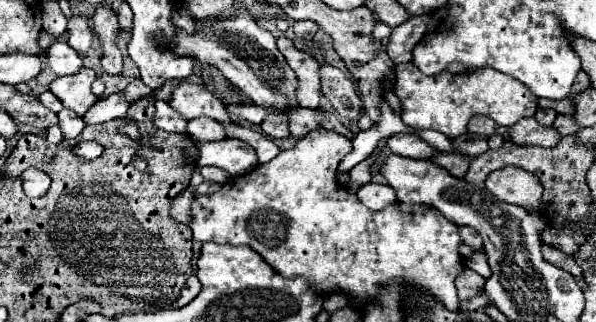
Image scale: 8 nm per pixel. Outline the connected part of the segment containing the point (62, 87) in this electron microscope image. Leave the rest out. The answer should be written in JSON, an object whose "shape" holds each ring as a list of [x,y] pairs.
{"shape":[[[80,69],[74,75],[56,77],[50,83],[50,91],[64,103],[64,107],[76,111],[76,115],[82,117],[96,103],[96,97],[90,91],[94,79],[96,73],[92,69]]]}

